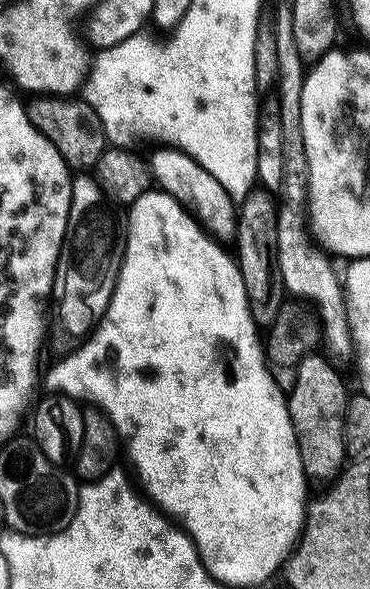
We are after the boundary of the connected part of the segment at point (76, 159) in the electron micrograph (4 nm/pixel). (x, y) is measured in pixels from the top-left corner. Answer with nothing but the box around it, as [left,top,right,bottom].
[25,94,109,170]

